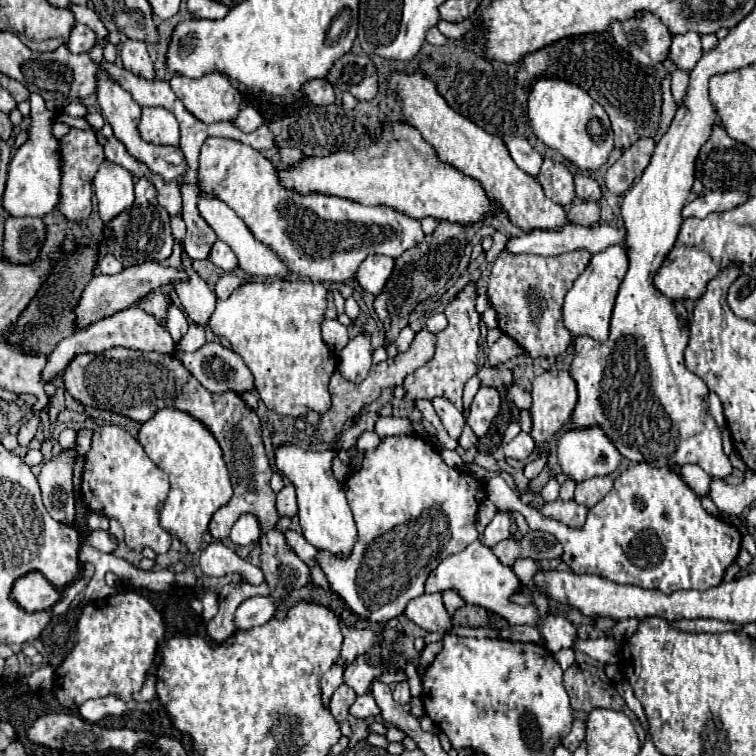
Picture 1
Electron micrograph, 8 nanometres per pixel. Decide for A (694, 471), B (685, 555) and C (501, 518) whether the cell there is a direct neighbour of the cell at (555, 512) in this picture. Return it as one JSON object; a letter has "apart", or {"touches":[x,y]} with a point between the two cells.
{"A":"apart","B":{"touches":[562,521]},"C":"apart"}

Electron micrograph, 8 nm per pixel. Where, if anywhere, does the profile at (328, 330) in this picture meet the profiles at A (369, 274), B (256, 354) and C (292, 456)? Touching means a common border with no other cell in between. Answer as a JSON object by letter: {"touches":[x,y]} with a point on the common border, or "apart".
{"A":"apart","B":{"touches":[325,341]},"C":"apart"}

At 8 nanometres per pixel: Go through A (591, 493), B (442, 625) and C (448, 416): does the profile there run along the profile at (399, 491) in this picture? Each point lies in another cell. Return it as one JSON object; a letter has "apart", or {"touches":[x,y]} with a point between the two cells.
{"A":"apart","B":{"touches":[411,600]},"C":"apart"}

